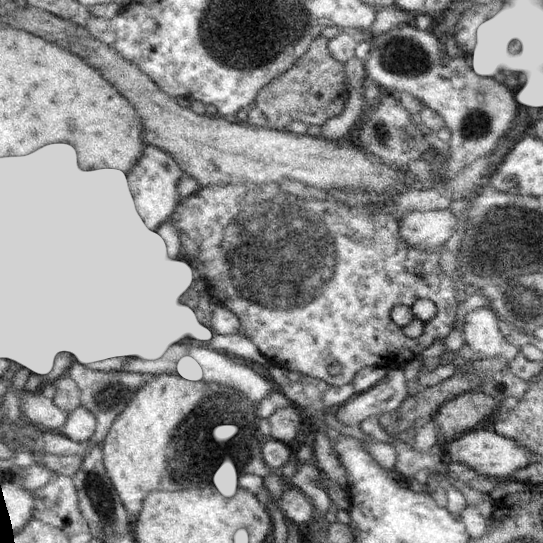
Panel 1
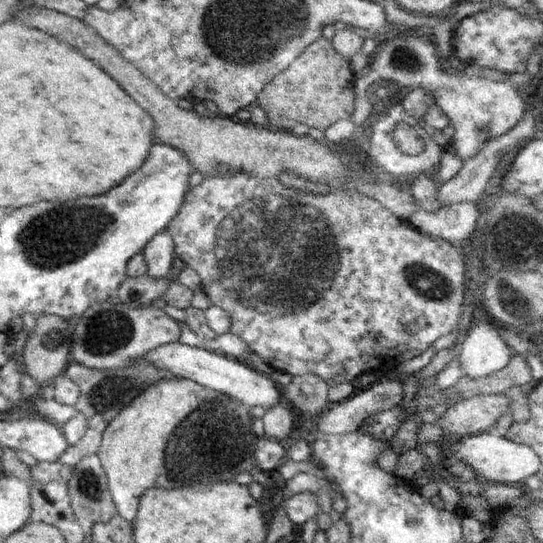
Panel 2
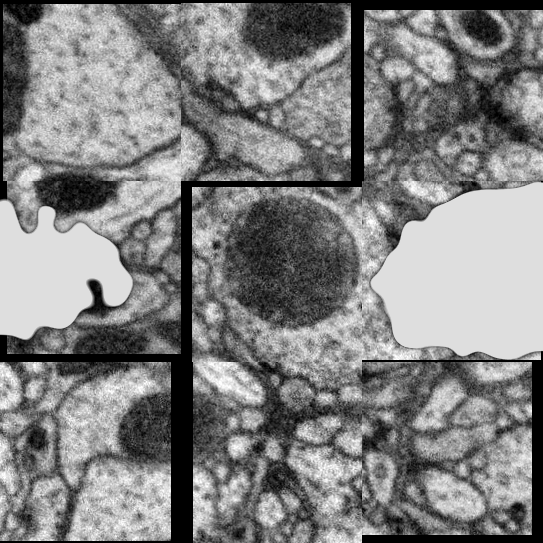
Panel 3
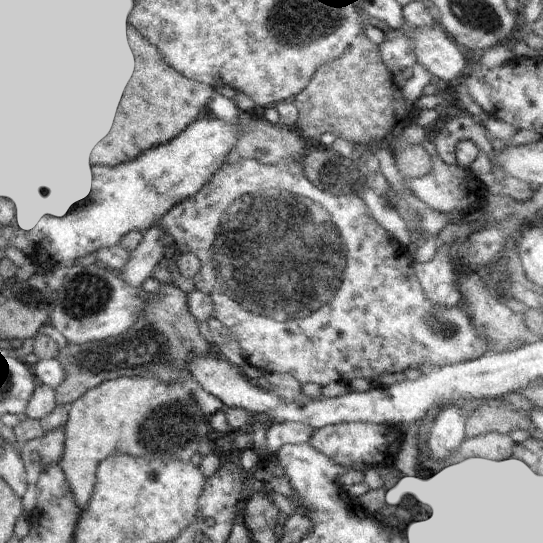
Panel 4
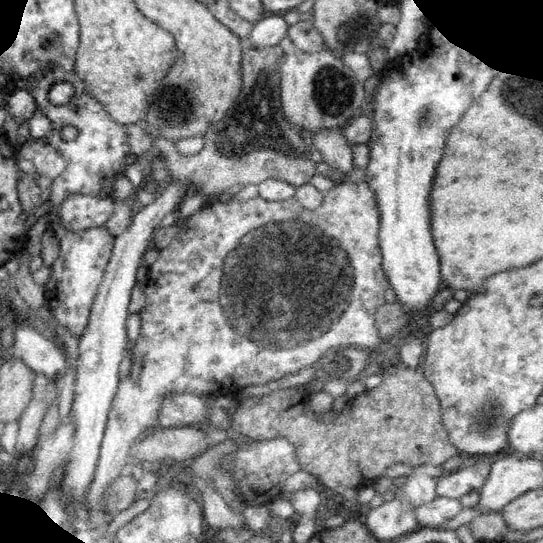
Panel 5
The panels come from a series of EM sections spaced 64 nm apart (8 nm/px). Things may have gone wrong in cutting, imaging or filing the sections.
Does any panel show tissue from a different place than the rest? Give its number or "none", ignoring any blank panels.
none

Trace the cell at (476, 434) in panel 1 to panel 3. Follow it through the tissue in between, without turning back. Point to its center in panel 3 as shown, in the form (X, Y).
(450, 497)

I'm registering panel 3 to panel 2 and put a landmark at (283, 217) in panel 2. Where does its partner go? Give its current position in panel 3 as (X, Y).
(305, 227)

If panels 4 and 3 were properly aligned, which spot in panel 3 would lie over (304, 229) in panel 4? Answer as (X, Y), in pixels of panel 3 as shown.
(315, 235)

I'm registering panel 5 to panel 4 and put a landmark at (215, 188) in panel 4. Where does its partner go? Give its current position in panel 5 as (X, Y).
(371, 256)

